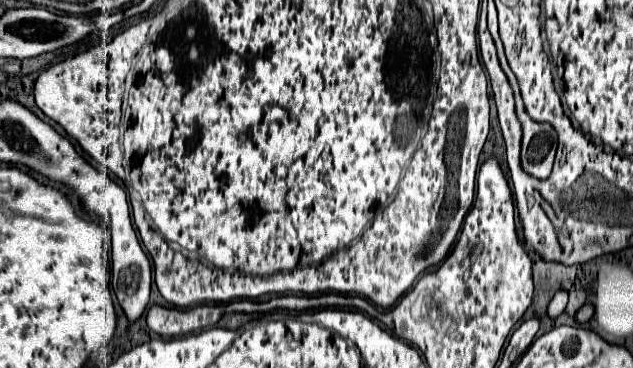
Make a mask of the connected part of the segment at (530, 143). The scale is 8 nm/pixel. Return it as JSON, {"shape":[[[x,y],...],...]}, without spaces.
{"shape":[[[513,89],[517,103],[517,117],[523,125],[523,147],[521,163],[537,179],[547,179],[553,169],[557,153],[557,131],[549,123],[537,123],[525,113],[525,103],[521,101],[521,91]]]}

